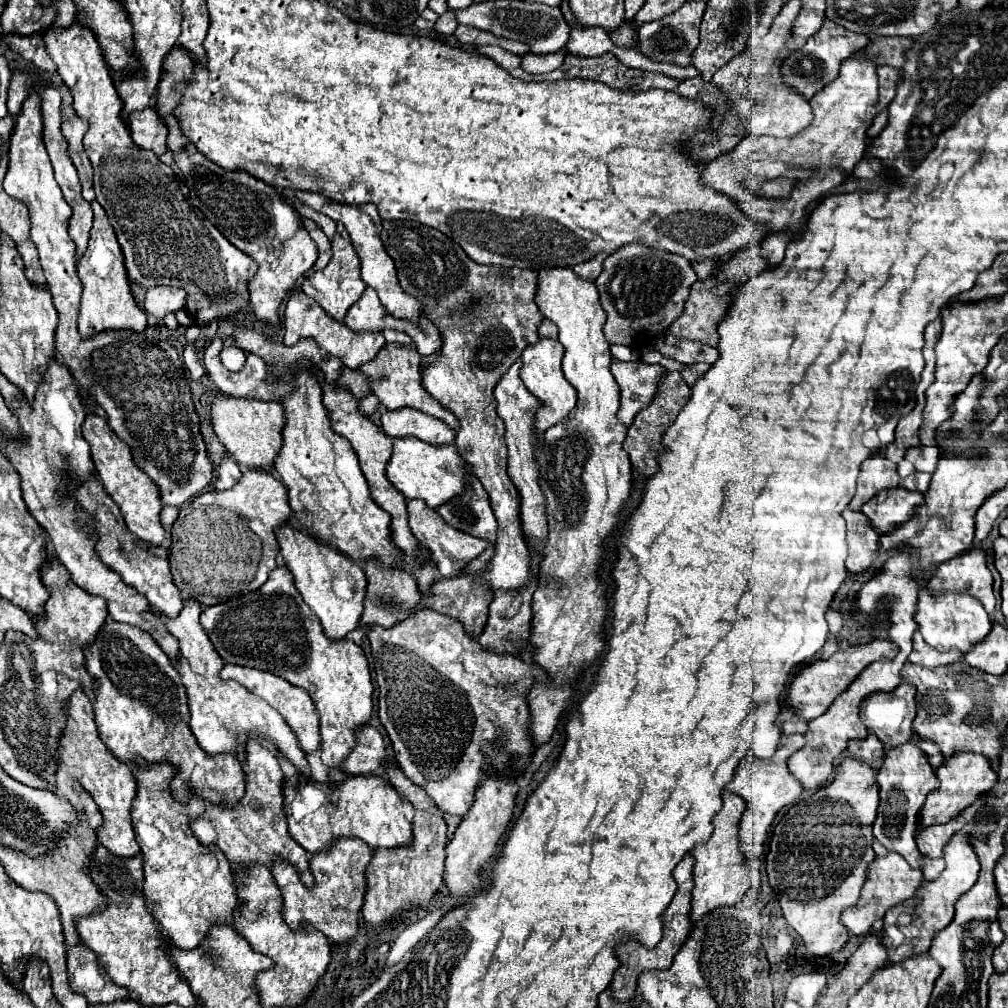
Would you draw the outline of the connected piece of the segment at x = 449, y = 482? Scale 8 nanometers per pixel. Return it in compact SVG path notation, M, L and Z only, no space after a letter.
M396 438L394 440L394 452L386 468L388 480L408 498L420 498L430 508L438 508L452 498L460 496L468 490L468 478L474 476L470 466L460 458L456 444L448 446L432 446L424 444L418 438Z

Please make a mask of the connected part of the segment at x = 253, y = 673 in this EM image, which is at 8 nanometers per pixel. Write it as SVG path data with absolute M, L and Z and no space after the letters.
M226 664L220 672L220 676L226 676L230 680L236 680L238 684L242 684L248 692L252 692L254 696L266 700L272 708L276 708L282 718L288 722L288 726L294 730L296 738L298 738L298 744L300 748L306 752L306 754L316 754L320 744L322 744L322 738L320 738L320 722L318 722L318 714L316 714L316 706L314 702L310 700L308 692L298 688L298 686L292 686L290 682L286 682L284 678L280 676L274 676L270 672L262 672L262 670L256 670L256 668L246 668L246 666L234 666L234 664Z

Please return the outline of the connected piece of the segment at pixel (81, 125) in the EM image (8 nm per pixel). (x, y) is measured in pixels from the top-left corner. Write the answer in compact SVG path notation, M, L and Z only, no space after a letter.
M74 116L62 122L62 134L68 140L68 154L78 170L80 182L82 182L82 196L84 200L92 202L94 200L94 188L92 188L92 164L84 152L82 146L82 138L88 132L88 122L84 122L84 118Z

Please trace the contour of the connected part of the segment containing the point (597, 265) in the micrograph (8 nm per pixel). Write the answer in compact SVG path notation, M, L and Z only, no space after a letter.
M598 254L596 258L592 258L592 260L588 260L588 262L584 262L584 264L578 264L576 268L572 268L574 270L574 274L578 276L578 278L584 278L584 280L596 280L598 276L600 276L600 272L602 272L602 262L604 262L604 254Z

